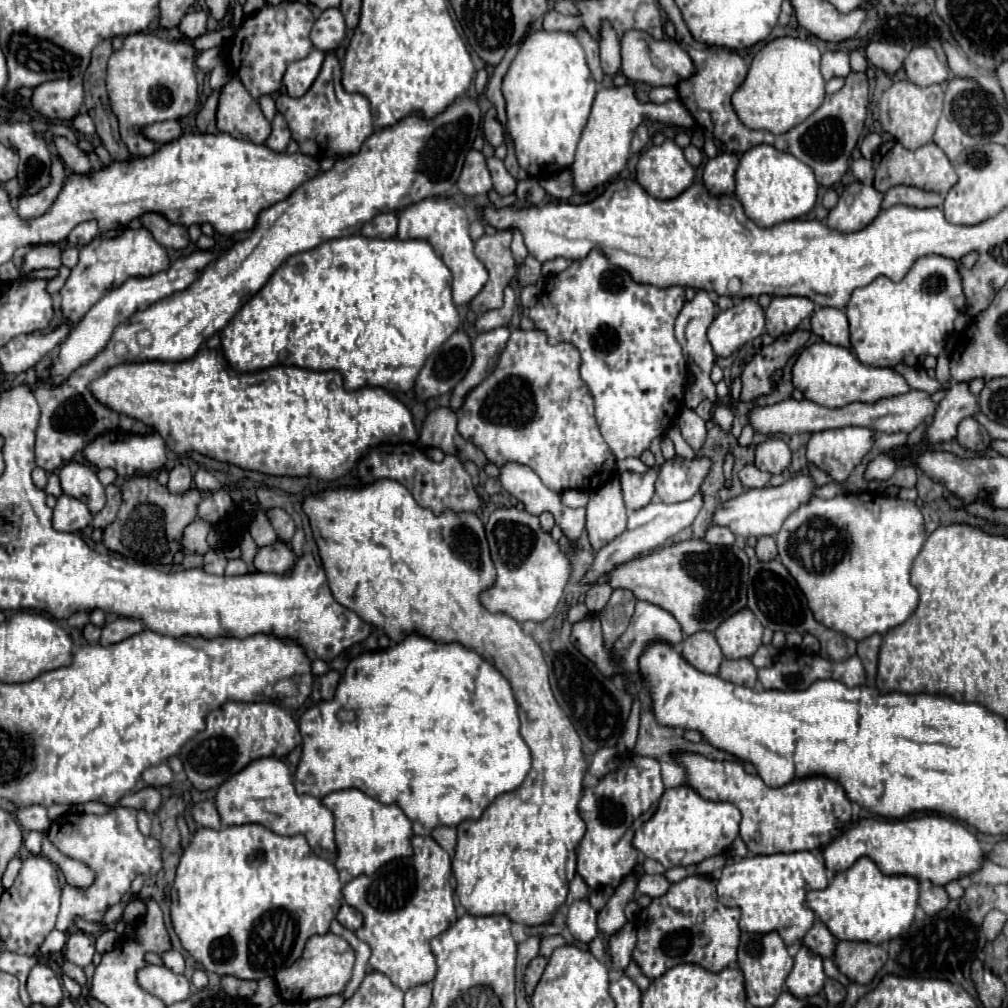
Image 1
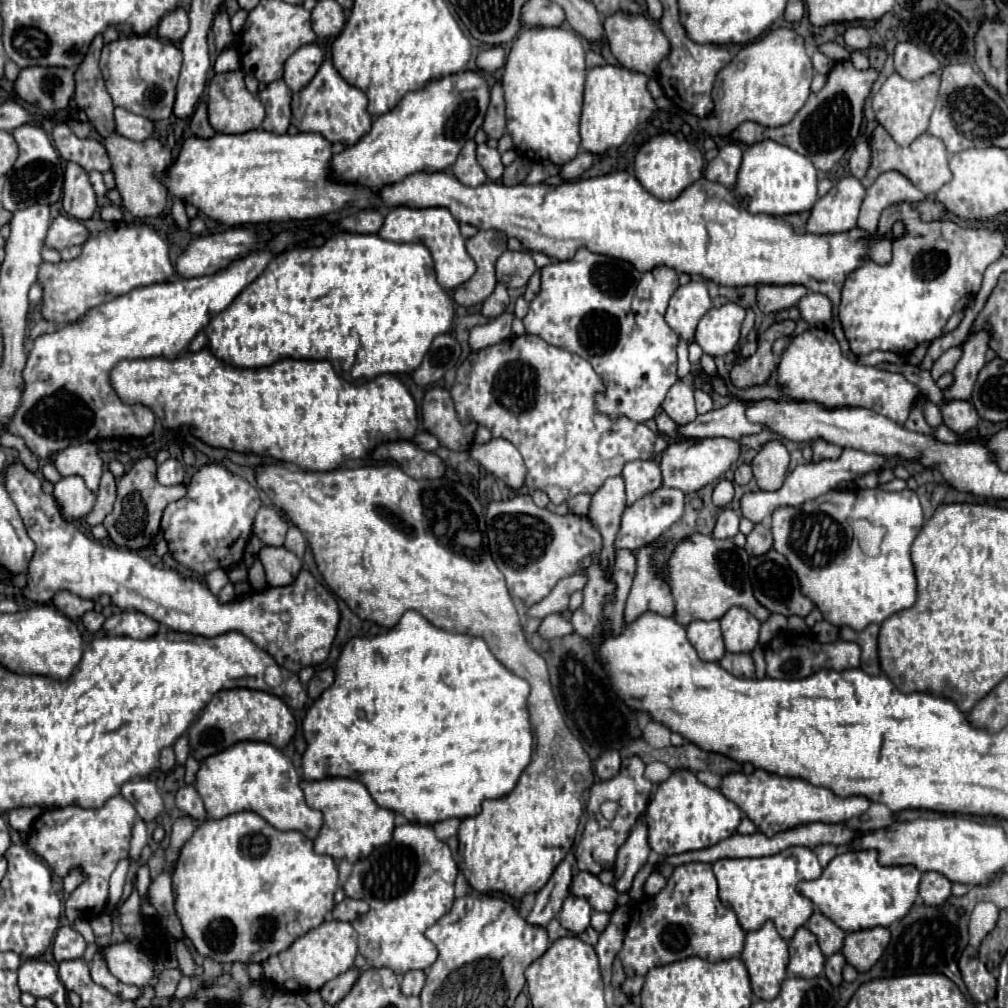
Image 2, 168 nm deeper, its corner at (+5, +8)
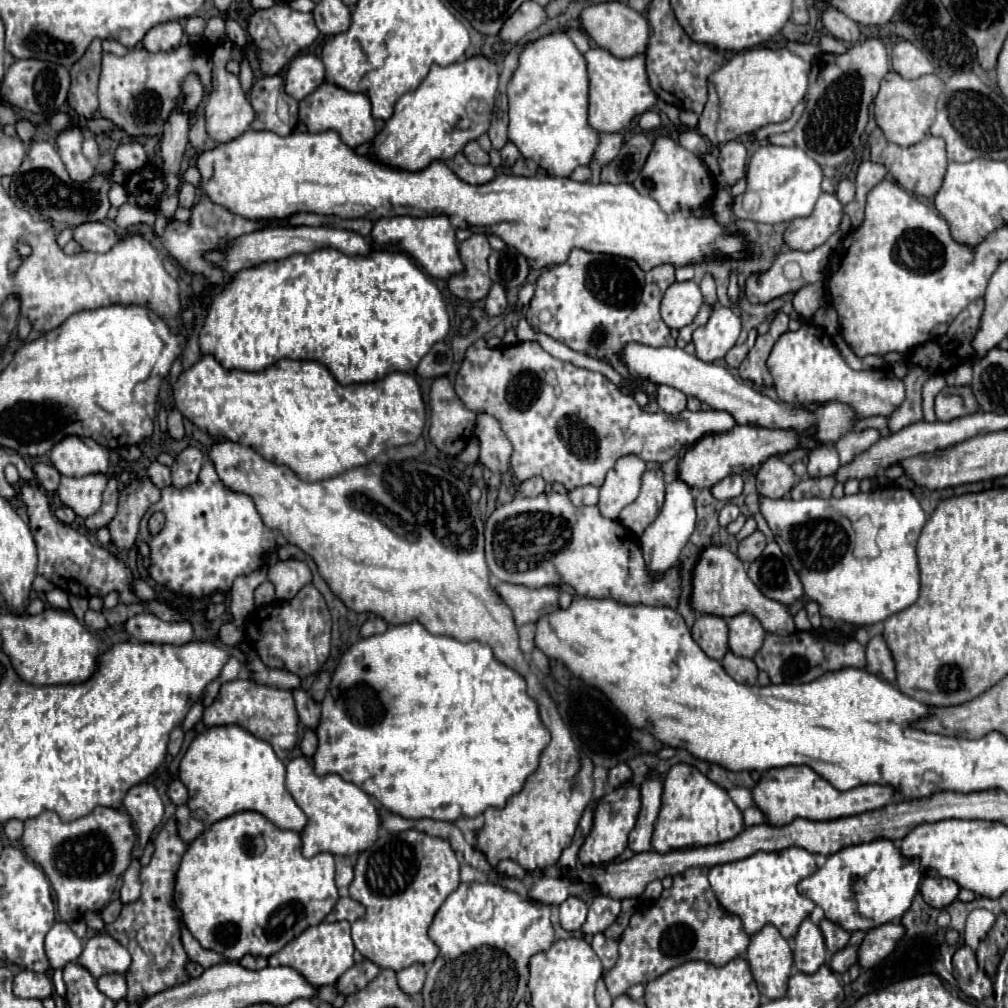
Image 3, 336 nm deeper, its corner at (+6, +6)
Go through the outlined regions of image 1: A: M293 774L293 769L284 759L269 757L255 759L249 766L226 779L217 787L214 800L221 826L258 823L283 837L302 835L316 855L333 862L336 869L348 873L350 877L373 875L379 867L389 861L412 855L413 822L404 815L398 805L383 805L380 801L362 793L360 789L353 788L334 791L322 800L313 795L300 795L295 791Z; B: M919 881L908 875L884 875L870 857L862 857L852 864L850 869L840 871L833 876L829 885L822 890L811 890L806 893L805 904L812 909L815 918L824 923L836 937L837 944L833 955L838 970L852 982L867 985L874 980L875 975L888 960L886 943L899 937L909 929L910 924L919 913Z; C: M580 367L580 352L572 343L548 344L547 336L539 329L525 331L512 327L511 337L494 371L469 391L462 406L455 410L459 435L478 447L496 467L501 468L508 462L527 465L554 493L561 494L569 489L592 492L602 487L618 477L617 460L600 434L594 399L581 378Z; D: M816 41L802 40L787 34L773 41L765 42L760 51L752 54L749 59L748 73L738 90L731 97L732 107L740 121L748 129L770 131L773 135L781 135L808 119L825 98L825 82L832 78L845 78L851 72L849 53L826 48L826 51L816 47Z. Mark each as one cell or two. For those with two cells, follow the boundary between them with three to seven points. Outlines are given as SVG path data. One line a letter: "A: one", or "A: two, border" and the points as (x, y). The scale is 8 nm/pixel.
A: two, border (321, 800), (333, 817), (336, 849), (333, 862)
B: two, border (837, 940), (865, 940), (885, 945)
C: one
D: two, border (822, 51), (820, 54), (819, 71), (825, 81)

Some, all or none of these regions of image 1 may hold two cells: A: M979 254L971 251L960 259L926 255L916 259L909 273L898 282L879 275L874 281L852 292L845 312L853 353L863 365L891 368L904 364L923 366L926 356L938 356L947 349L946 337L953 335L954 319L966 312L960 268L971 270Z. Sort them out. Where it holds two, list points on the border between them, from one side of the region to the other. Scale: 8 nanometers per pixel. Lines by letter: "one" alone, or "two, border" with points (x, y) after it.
A: one

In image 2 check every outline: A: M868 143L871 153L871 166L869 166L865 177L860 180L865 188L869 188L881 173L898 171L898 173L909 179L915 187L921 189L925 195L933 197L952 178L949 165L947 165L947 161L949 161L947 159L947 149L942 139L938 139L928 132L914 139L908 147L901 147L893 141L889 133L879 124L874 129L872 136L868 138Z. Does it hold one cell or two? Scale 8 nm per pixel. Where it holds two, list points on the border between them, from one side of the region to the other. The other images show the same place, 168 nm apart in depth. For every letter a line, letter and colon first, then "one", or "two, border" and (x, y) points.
A: one

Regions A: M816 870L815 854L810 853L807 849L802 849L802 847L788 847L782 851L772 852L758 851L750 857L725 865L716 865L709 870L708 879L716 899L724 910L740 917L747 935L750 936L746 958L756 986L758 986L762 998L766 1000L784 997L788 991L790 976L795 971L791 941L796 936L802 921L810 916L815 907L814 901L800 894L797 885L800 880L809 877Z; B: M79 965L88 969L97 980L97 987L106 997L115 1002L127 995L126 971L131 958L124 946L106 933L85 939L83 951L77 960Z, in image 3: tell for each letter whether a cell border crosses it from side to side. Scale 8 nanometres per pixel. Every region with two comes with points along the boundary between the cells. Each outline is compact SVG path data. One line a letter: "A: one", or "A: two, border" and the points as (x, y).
A: two, border (750, 936), (770, 923), (790, 941)
B: two, border (124, 975), (120, 972), (106, 972), (96, 979)

